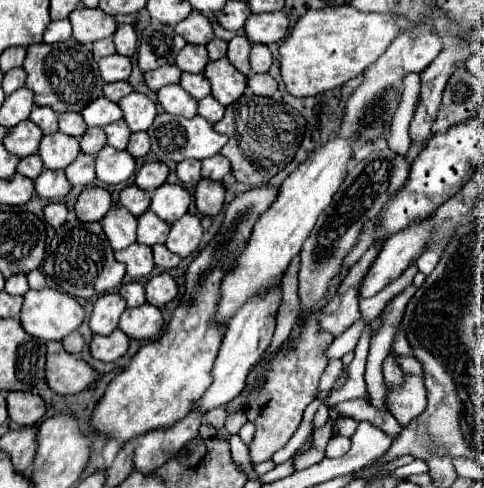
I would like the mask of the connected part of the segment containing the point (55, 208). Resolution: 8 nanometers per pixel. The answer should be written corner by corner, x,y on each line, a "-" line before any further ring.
52,202
44,208
44,216
46,216
46,222
52,226
52,228
60,228
64,222
66,222
66,216
68,216
68,208
60,202

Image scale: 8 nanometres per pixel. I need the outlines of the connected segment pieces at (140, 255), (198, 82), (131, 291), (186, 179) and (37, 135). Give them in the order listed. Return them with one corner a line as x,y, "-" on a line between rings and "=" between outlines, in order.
130,244
128,248
116,252
116,260
126,264
126,274
132,278
142,278
148,276
154,268
152,260
152,248
144,244
=
184,72
182,80
180,80
180,86
188,94
192,94
196,100
200,100
200,98
210,94
210,82
206,80
204,74
188,74
188,72
=
128,282
120,288
120,294
124,296
126,304
130,308
136,308
136,306
142,306
146,302
146,292
144,292
144,286
140,282
=
184,160
178,164
176,168
176,174
180,178
182,184
192,184
196,186
200,182
200,172
202,172
202,164
198,160
=
24,120
18,126
10,128
6,138
2,140
2,144
6,146
6,150
18,158
26,158
38,152
40,140
42,140
42,130
32,122
32,120

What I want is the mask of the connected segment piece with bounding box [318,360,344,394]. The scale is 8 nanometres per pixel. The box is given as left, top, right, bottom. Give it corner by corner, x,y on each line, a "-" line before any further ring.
330,360
328,368
324,370
324,374
322,374
322,378
320,378
318,394
324,392
324,390
332,390
332,386
336,384
336,380
338,380
338,376
340,376
340,372
342,372
342,366
344,366
342,360

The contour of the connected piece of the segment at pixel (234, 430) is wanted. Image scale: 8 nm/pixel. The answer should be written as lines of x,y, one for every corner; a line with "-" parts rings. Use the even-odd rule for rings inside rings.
237,412
228,416
224,427
230,434
237,434
247,421
247,417
244,413

